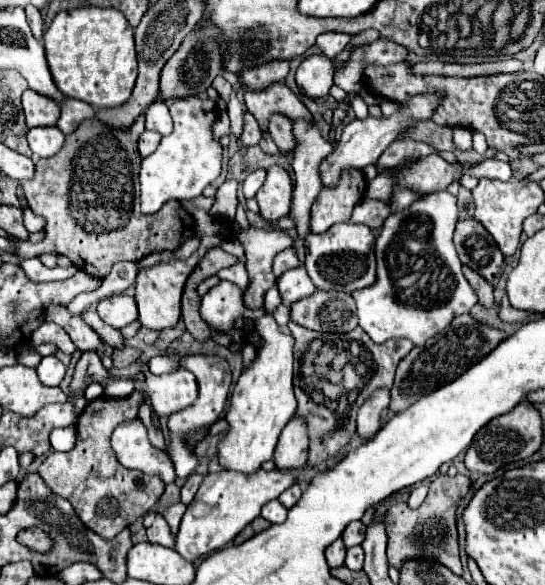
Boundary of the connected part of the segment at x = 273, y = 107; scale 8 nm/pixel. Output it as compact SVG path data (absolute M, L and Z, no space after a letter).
M271 83L269 87L259 91L245 89L243 97L249 113L255 115L261 129L267 129L267 121L271 113L283 113L289 119L293 117L307 117L309 121L313 119L307 107L301 103L301 99L285 83Z

